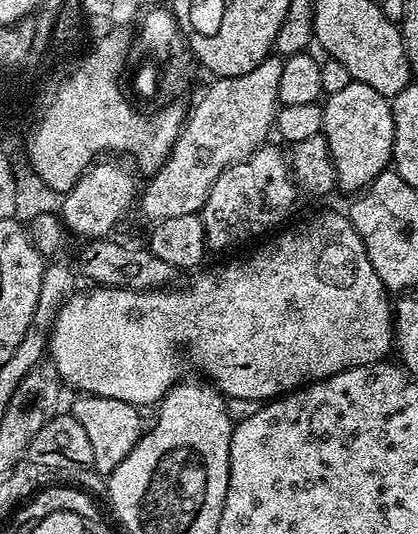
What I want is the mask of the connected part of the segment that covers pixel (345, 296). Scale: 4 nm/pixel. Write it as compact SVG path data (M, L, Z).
M324 211L301 227L291 227L284 229L289 231L281 230L275 236L276 243L268 243L265 247L258 248L248 260L232 259L229 263L220 263L217 267L210 268L209 271L197 270L193 274L197 275L185 287L169 285L155 291L131 291L121 287L92 285L87 288L89 291L77 290L65 299L52 323L46 350L47 358L49 360L52 358L51 370L58 376L61 384L69 383L74 389L73 392L98 397L114 397L114 401L126 401L141 408L159 404L160 400L185 378L184 355L180 352L180 347L188 354L189 361L198 370L205 371L209 375L205 376L212 386L228 399L246 397L271 401L281 393L295 391L297 387L303 387L318 379L328 379L332 375L342 373L348 367L370 365L387 360L388 350L391 352L394 347L394 303L389 292L385 291L378 281L378 273L374 273L374 265L370 265L370 257L366 257L366 249L354 225L348 220L347 214L335 215L332 211Z

